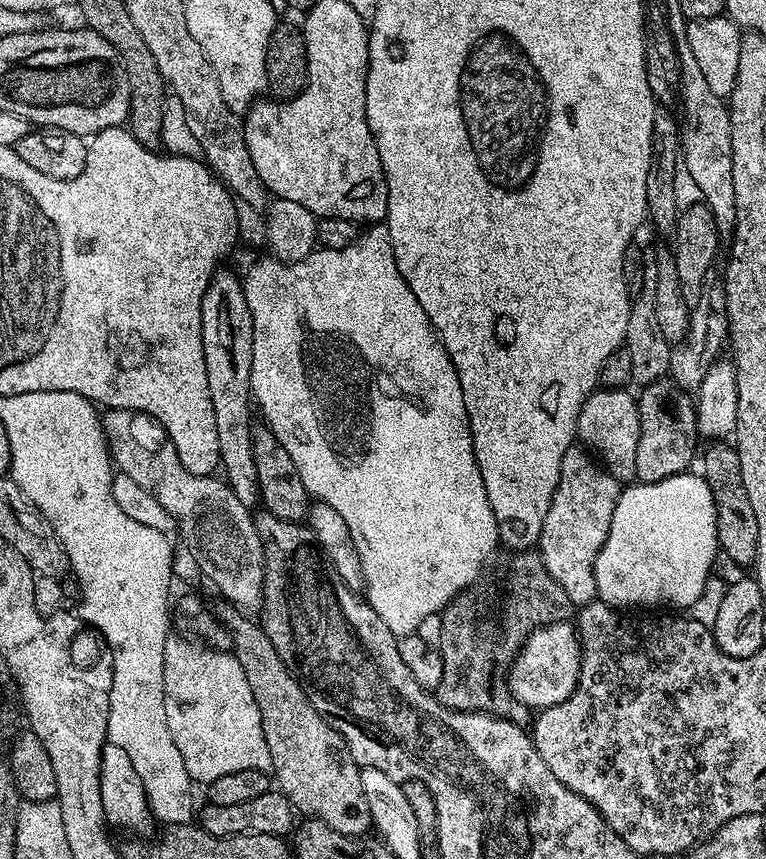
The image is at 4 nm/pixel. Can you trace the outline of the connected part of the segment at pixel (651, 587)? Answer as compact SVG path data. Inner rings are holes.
M685 470L679 472L677 476L670 478L662 478L662 482L654 482L653 484L633 483L631 486L625 487L621 491L614 507L614 518L610 518L610 534L606 538L606 542L602 546L602 550L598 550L598 558L594 562L594 578L596 579L596 595L604 604L608 604L611 608L617 610L640 610L636 608L660 608L656 610L688 610L698 601L699 596L703 592L704 584L708 578L713 575L712 563L715 561L718 551L716 540L716 516L714 510L714 498L712 491L703 475L696 474L691 476L691 471Z

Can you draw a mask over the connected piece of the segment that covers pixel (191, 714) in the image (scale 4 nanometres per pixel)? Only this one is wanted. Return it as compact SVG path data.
M176 634L169 635L164 651L164 701L166 702L166 726L174 738L174 746L178 746L178 754L182 754L182 762L186 762L186 770L194 782L201 780L207 786L214 778L222 778L222 774L234 774L234 770L258 770L271 773L272 759L266 746L266 738L262 734L260 711L254 702L254 694L250 694L250 682L246 682L246 674L242 666L238 666L238 658L231 651L219 652L216 648L203 648L203 643L179 640Z

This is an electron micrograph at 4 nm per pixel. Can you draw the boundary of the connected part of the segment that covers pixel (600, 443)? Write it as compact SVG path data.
M601 387L588 395L576 423L579 443L619 482L636 480L640 433L640 415L636 401L637 397L633 393L631 396L624 388Z

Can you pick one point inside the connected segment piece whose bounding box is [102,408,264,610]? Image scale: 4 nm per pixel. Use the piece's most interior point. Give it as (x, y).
(221, 534)

